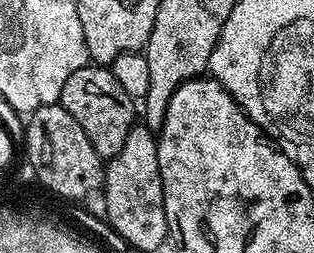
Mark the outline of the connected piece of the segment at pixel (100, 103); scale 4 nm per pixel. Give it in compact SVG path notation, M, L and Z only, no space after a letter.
M88 63L81 71L73 71L65 87L61 87L58 104L62 105L77 123L81 123L81 131L89 135L89 143L93 143L93 151L104 159L110 159L125 147L125 139L129 139L129 131L137 123L137 105L125 91L121 91L121 83L113 79L110 68Z

